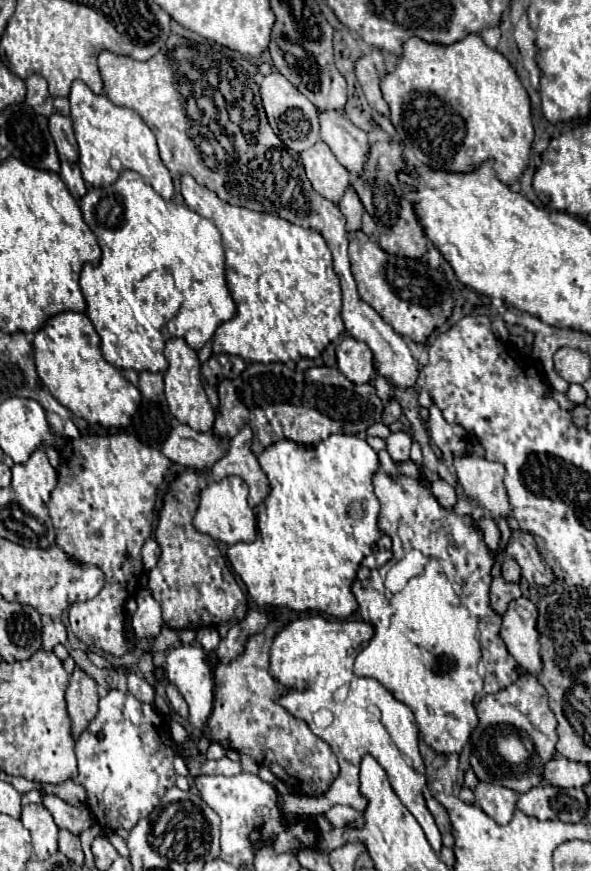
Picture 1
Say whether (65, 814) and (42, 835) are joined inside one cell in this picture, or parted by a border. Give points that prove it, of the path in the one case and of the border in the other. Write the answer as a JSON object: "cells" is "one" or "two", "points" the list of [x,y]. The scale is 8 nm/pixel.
{"cells":"two","points":[[42,804],[49,810],[49,813],[51,813],[53,819],[55,820],[55,823],[57,824],[57,827],[59,828]]}

